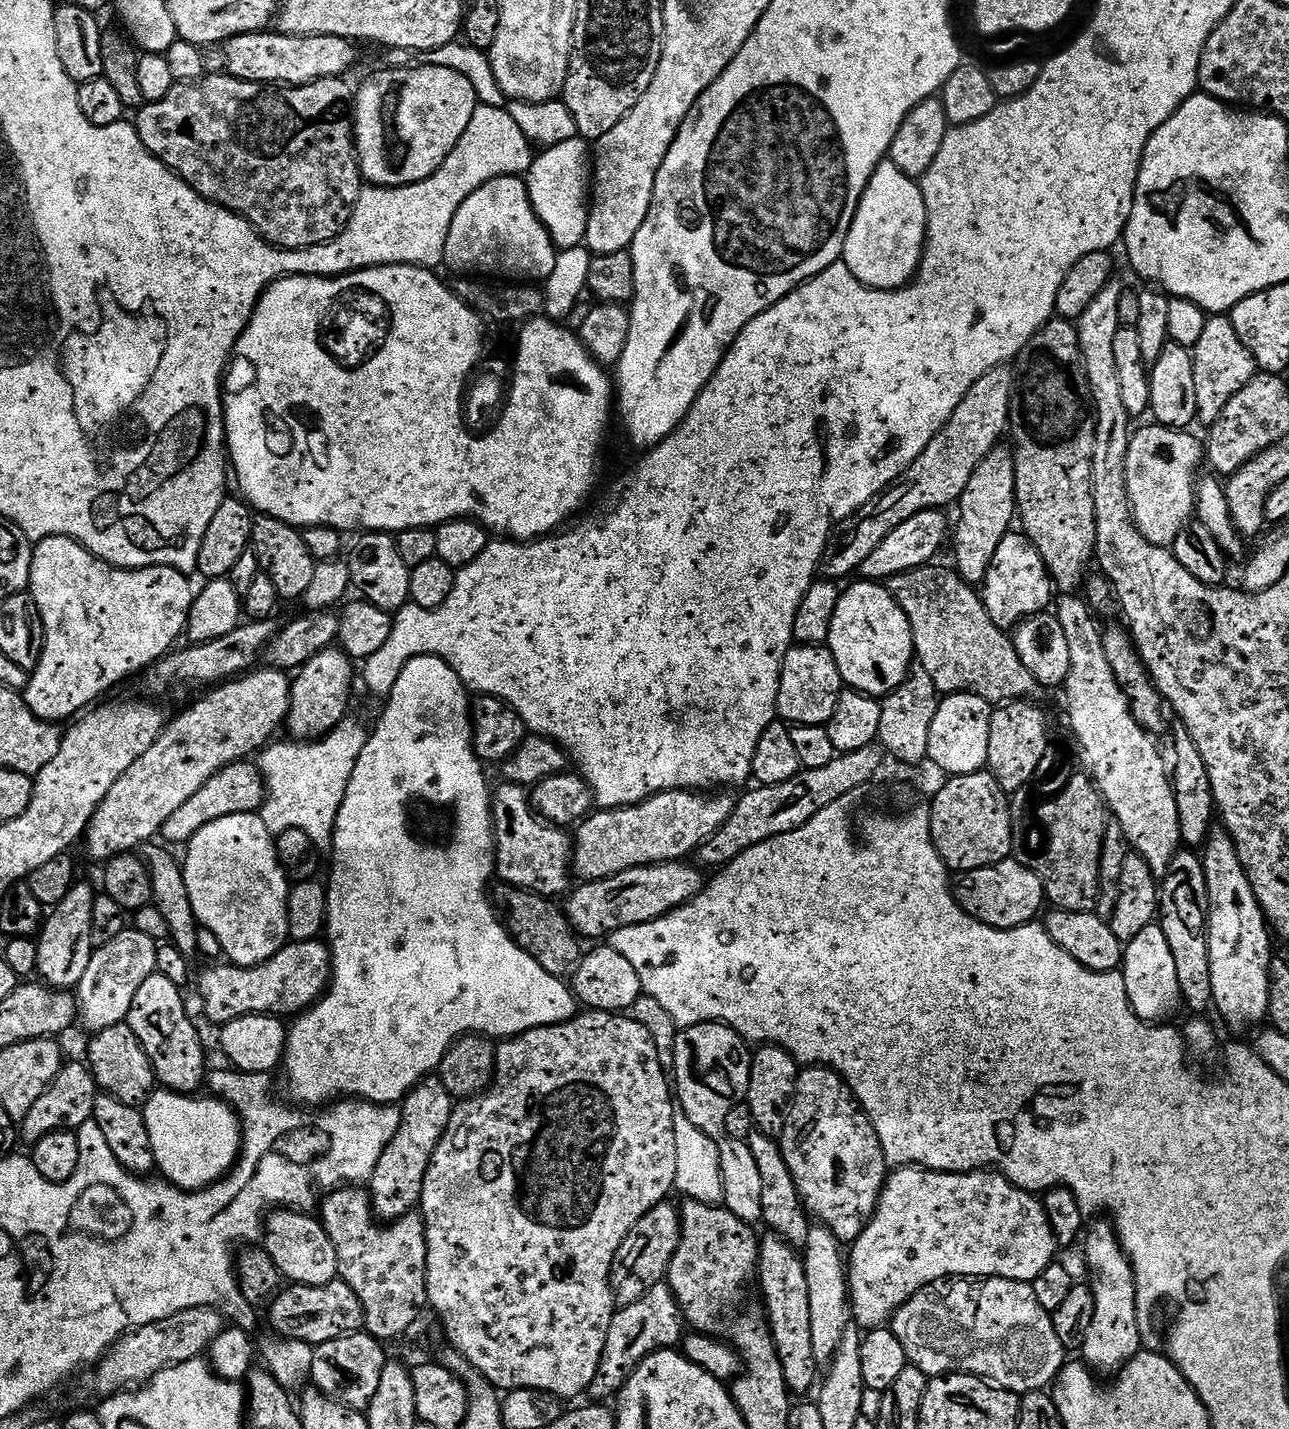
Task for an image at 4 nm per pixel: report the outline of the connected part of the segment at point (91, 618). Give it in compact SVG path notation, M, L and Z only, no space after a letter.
M68 536L35 541L28 588L42 614L44 649L38 666L30 673L29 682L22 689L26 706L30 706L40 720L71 721L77 714L91 709L104 698L99 696L106 695L127 676L143 668L151 669L157 660L163 660L177 647L176 639L185 635L188 626L194 599L194 587L188 580L191 579L185 573L170 566L115 568Z

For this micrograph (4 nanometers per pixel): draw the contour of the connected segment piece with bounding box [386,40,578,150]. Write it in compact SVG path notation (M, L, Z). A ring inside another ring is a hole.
M455 40L446 46L434 50L419 52L418 50L406 50L394 48L387 53L387 67L390 68L420 68L422 65L442 66L444 69L453 69L463 77L469 78L475 86L476 99L480 104L494 106L495 109L507 107L510 118L526 134L526 138L537 149L553 148L558 142L570 142L577 139L578 133L574 126L574 114L564 105L563 99L557 98L546 102L526 102L525 100L513 100L508 104L508 99L497 79L494 78L492 63L488 60L487 53L480 48L470 47L467 43Z

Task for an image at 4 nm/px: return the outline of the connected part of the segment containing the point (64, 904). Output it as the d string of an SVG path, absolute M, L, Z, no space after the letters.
M78 882L62 898L62 902L47 913L46 919L38 933L38 966L36 972L43 983L53 988L65 990L75 989L82 982L82 974L86 974L86 966L90 966L93 954L92 919L94 918L94 902L98 892L84 882Z

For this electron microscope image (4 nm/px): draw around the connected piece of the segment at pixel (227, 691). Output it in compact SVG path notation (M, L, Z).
M264 666L261 672L256 671L249 671L231 682L213 687L209 696L202 697L173 724L171 721L154 742L154 746L150 746L150 750L146 750L146 754L142 754L142 758L138 758L138 762L134 762L134 766L130 766L130 770L126 770L126 774L122 774L122 778L114 782L114 786L110 786L110 794L102 798L82 840L82 844L88 847L90 859L107 862L114 856L155 841L164 831L166 818L175 814L189 798L194 798L194 794L198 794L198 790L202 790L202 786L206 786L206 782L210 782L214 774L221 772L228 764L248 760L251 752L259 753L275 737L272 735L279 728L281 731L282 725L288 719L292 680L287 671L271 666Z

